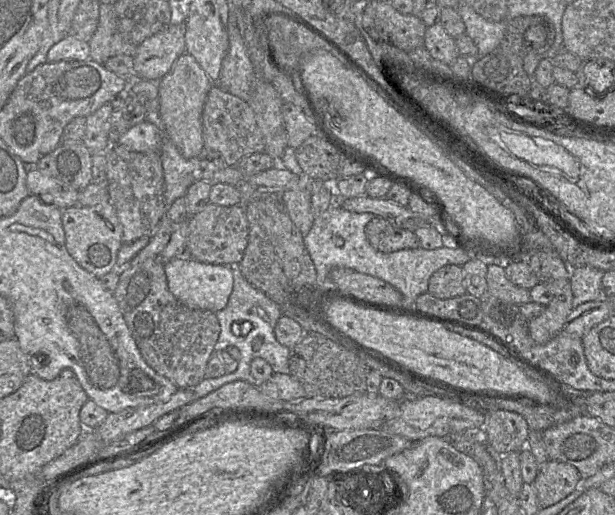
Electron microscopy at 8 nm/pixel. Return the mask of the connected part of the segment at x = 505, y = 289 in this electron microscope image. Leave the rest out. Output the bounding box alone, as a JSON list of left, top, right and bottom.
[487,262,531,305]

